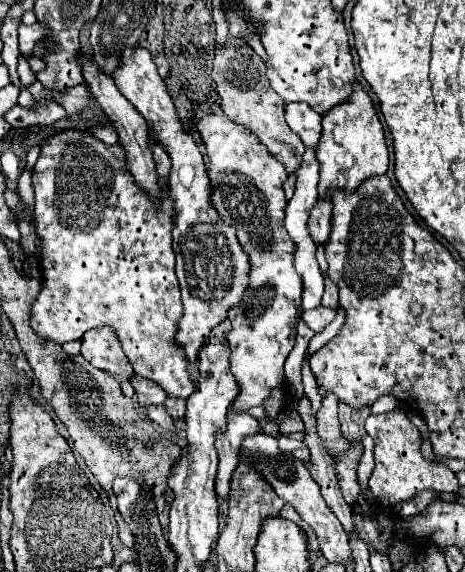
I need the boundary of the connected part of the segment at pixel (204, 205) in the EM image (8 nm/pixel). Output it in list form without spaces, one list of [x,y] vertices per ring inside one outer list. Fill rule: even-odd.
[[[136,48],[124,68],[112,76],[118,90],[124,98],[144,116],[150,138],[156,140],[170,156],[170,196],[174,198],[174,254],[176,254],[176,276],[182,292],[182,318],[178,320],[178,330],[174,336],[176,346],[180,346],[190,362],[198,360],[200,348],[206,344],[210,330],[226,320],[228,310],[242,302],[244,292],[248,290],[248,272],[250,262],[248,254],[242,250],[236,228],[228,226],[216,212],[210,196],[212,184],[206,174],[204,158],[194,142],[194,138],[184,130],[176,106],[166,90],[164,80],[156,72],[156,64],[148,50]]]

